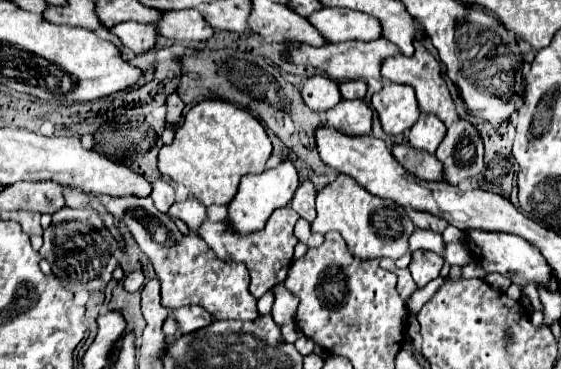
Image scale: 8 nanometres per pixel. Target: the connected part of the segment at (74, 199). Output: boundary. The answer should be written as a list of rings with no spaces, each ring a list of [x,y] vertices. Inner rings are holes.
[[[71,189],[69,193],[65,193],[65,201],[67,201],[67,207],[71,207],[71,209],[83,209],[83,207],[95,207],[101,215],[103,215],[103,221],[105,223],[109,223],[109,229],[113,231],[113,235],[121,241],[121,235],[119,235],[119,231],[115,231],[115,223],[113,223],[113,217],[107,213],[107,209],[99,203],[99,201],[95,201],[95,199],[91,199],[89,195],[85,195],[85,193],[81,193],[81,191],[75,191],[75,189]]]

